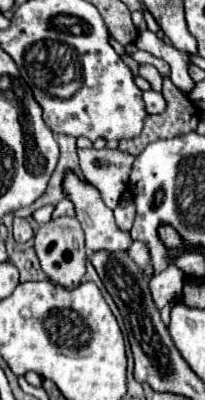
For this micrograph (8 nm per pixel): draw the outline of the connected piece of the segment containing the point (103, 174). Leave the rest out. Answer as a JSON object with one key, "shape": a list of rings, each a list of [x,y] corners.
{"shape":[[[77,149],[83,177],[95,185],[107,207],[115,209],[121,193],[127,189],[135,157],[119,149]]]}

